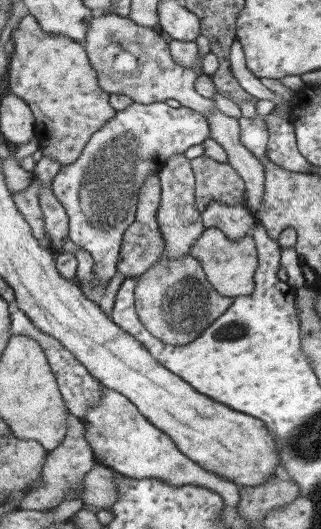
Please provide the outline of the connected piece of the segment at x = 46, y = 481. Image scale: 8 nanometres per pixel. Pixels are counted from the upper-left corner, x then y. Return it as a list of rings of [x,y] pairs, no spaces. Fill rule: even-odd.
[[[67,412],[67,433],[64,440],[45,458],[41,468],[38,484],[29,489],[25,497],[19,502],[16,510],[53,509],[65,500],[70,485],[79,484],[83,476],[97,463],[88,442],[84,438],[83,424],[80,418]]]

